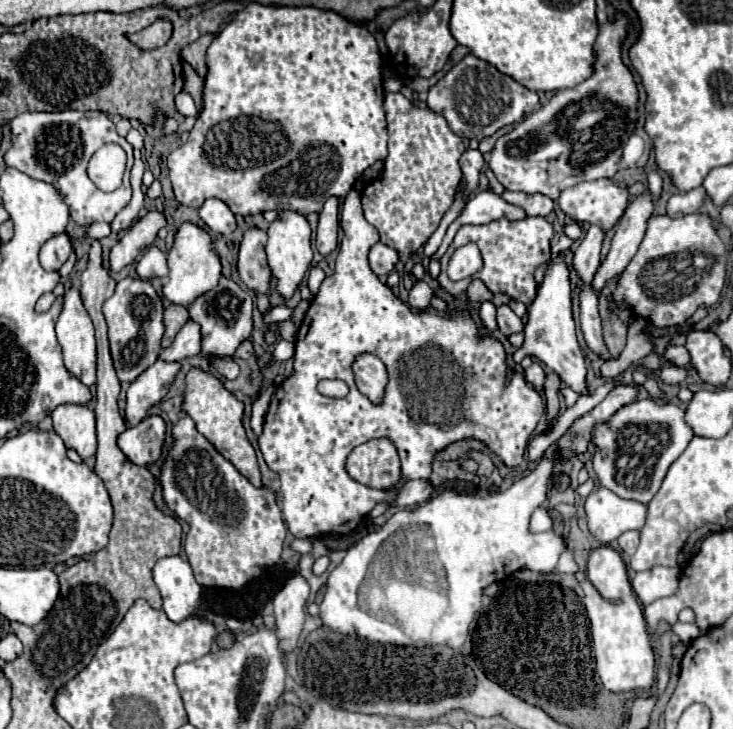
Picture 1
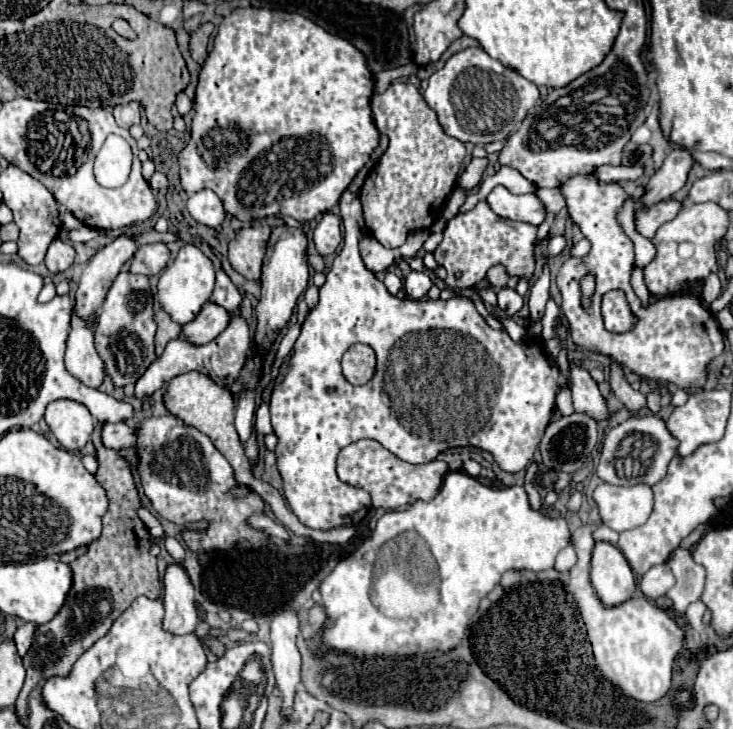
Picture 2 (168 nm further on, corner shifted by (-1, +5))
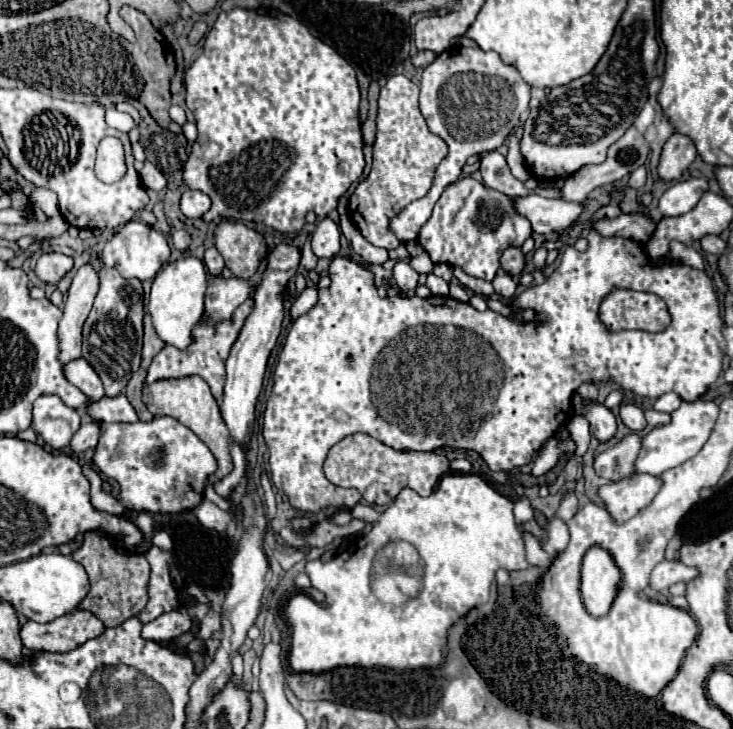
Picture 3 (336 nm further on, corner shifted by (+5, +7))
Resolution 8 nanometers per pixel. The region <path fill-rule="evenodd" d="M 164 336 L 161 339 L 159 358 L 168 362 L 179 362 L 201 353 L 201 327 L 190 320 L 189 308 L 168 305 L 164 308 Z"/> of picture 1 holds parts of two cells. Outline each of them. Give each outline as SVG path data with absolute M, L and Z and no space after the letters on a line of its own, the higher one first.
M173 304L164 308L163 326L165 331L161 339L161 350L167 349L174 342L176 334L186 325L187 320L190 320L189 308Z
M187 320L186 325L176 334L174 342L160 352L159 358L168 362L179 362L201 353L201 327L194 320Z

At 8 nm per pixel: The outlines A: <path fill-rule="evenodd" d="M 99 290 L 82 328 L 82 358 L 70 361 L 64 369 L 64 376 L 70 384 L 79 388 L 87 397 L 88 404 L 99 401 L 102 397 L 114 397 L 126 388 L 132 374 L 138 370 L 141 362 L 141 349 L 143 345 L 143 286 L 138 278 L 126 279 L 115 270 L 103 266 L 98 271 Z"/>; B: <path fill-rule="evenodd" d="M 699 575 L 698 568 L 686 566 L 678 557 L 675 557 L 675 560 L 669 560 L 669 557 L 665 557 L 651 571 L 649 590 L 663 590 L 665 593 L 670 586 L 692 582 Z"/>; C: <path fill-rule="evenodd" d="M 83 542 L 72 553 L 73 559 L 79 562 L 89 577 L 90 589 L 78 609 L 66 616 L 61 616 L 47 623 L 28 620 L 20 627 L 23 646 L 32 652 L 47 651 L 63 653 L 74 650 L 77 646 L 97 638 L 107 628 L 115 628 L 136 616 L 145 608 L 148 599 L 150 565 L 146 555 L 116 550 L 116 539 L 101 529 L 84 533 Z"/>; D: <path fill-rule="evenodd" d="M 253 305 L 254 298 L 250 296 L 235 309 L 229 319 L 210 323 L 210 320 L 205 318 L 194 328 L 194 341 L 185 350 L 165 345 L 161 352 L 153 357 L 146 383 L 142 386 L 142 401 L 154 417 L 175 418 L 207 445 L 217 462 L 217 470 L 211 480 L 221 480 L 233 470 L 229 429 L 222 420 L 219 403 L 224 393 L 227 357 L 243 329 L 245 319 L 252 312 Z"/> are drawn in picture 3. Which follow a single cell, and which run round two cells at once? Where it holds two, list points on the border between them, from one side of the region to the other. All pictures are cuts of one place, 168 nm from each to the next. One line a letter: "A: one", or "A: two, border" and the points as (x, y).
A: two, border (82, 356), (100, 379), (106, 395)
B: one
C: two, border (78, 609), (90, 611), (101, 622), (103, 628)
D: two, border (145, 383), (150, 383), (156, 379), (198, 375), (206, 383), (210, 393), (218, 403)

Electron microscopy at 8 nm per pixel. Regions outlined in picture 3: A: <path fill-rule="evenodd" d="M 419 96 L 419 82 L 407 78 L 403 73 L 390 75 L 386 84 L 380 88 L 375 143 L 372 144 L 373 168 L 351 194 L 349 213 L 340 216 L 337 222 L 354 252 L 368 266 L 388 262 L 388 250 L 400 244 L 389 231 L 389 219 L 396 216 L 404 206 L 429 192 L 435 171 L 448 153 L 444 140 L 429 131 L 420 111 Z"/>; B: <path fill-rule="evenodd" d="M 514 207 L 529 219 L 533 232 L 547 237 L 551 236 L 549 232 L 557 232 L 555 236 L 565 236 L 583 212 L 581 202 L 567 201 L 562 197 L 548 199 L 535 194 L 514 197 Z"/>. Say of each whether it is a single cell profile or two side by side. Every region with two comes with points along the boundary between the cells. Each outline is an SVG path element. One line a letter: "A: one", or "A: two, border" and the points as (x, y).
A: two, border (348, 214), (356, 228), (367, 240), (387, 250)
B: one

